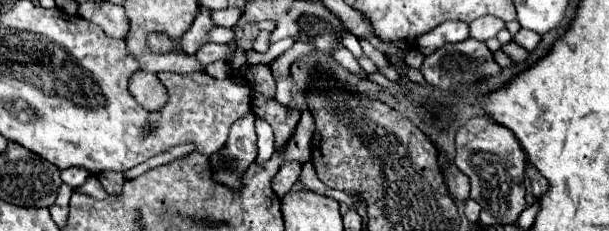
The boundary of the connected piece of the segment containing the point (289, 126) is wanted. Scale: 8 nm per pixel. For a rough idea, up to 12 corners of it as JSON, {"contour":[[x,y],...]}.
{"contour":[[252,91],[254,113],[274,129],[275,148],[291,137],[300,119],[275,99]]}

